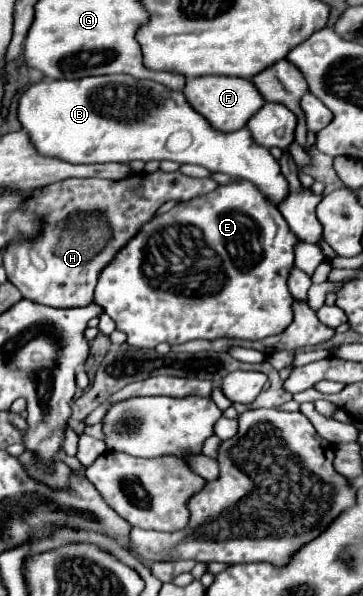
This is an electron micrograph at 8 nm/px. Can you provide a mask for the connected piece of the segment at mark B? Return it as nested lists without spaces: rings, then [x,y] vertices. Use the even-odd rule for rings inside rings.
[[[103,75],[103,77],[83,77],[83,79],[75,79],[75,81],[67,81],[67,79],[59,79],[59,81],[41,81],[41,83],[37,83],[37,85],[31,85],[25,93],[23,93],[23,97],[21,97],[21,101],[19,101],[19,121],[21,121],[21,125],[23,125],[23,129],[27,129],[27,133],[31,135],[31,141],[35,143],[35,147],[37,147],[37,151],[41,153],[41,155],[59,155],[59,159],[67,159],[69,163],[111,163],[111,161],[117,161],[117,163],[131,163],[131,161],[163,161],[163,159],[169,159],[169,161],[175,161],[175,163],[195,163],[195,165],[203,165],[203,167],[207,167],[211,173],[227,173],[227,175],[231,175],[231,177],[237,177],[237,179],[247,179],[247,181],[251,181],[253,185],[257,185],[273,203],[279,203],[281,199],[285,199],[285,195],[289,193],[289,183],[287,183],[287,179],[281,175],[281,169],[279,169],[279,163],[273,159],[273,155],[271,155],[271,151],[267,149],[267,147],[261,147],[261,145],[257,145],[255,141],[253,141],[253,137],[251,137],[251,133],[249,133],[249,129],[247,127],[243,127],[243,129],[239,129],[239,131],[231,131],[231,133],[223,133],[223,131],[217,131],[217,129],[213,129],[211,127],[211,123],[203,117],[203,115],[199,115],[189,103],[187,103],[187,99],[185,99],[185,95],[181,93],[181,91],[173,91],[173,89],[169,89],[169,87],[165,87],[165,85],[161,85],[161,83],[155,83],[155,81],[149,81],[149,79],[135,79],[135,77],[131,77],[131,75]],[[187,131],[187,135],[181,135],[181,151],[175,151],[173,147],[171,147],[171,137],[173,135],[177,135],[177,133],[185,133]]]

